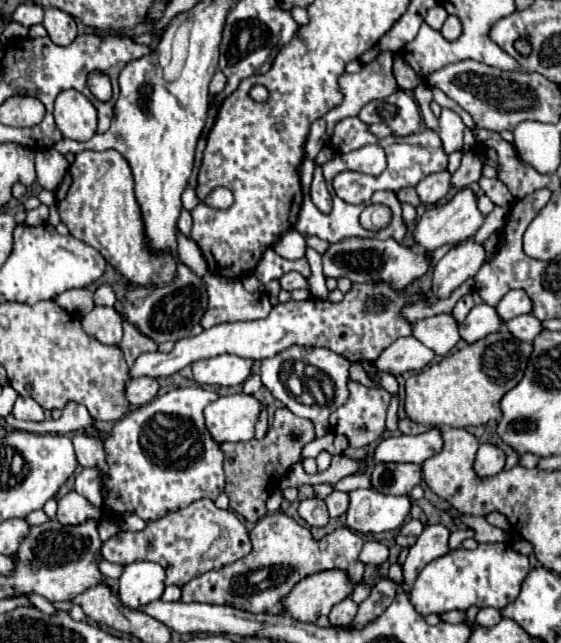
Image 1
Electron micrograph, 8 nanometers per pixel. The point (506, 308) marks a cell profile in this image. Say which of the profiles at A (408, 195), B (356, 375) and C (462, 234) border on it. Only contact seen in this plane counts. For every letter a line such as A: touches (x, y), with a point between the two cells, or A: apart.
A: apart
B: apart
C: apart

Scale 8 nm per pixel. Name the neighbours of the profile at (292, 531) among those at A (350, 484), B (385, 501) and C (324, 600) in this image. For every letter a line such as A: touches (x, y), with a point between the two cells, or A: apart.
A: apart
B: touches (351, 529)
C: touches (313, 574)

